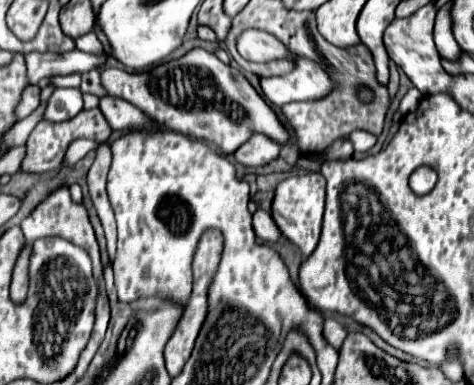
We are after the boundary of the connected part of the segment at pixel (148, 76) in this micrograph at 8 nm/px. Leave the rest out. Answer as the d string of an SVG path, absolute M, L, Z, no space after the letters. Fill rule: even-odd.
M194 48L186 56L164 62L150 72L130 74L118 68L104 68L100 76L104 88L112 88L114 96L128 100L170 130L214 142L226 156L234 154L256 132L278 144L291 138L289 128L278 120L278 114L254 90L246 76L204 48Z

